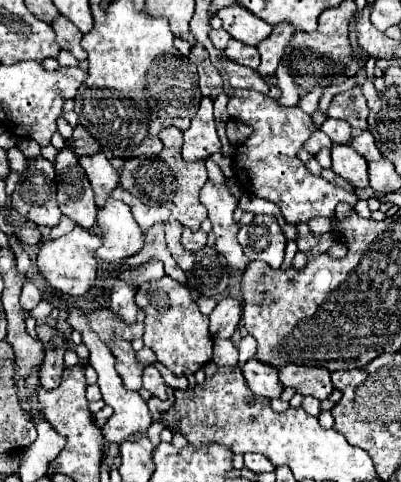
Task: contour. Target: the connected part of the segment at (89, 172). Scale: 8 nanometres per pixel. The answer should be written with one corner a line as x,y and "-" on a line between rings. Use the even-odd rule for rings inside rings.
94,154
94,156
80,156
78,158
80,166
86,170
86,176
92,184
92,190
96,194
96,206
102,206
110,192
120,184
118,170
112,168
108,158
104,154

